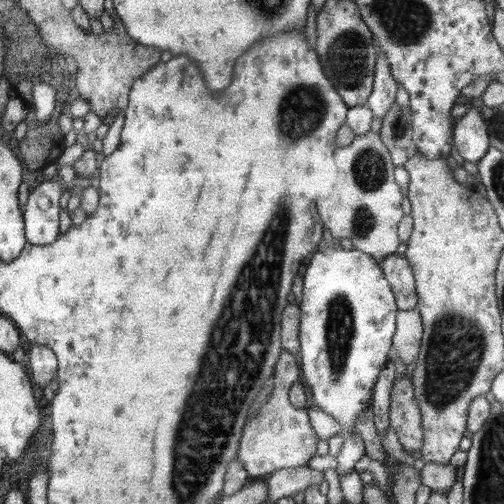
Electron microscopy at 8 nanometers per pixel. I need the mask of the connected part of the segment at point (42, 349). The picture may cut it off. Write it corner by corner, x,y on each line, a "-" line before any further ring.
37,344
31,347
29,351
30,376
39,387
43,388
57,379
59,360
56,353
47,346

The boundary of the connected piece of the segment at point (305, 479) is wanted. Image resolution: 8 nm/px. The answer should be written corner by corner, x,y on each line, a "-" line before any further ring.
306,466
282,469
264,477
267,486
267,500
274,502
284,496
303,492
310,485
319,485
323,481
322,472

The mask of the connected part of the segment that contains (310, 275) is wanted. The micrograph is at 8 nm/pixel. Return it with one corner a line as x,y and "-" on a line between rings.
340,246
315,251
302,278
299,307
297,351
299,379
307,388
313,406
340,424
341,435
354,432
354,422
371,406
372,388
379,370
392,353
391,341
395,330
396,307
389,283
381,267
368,254
359,250
345,250

